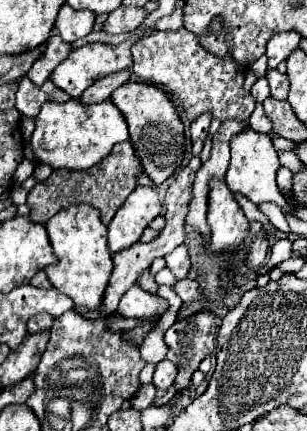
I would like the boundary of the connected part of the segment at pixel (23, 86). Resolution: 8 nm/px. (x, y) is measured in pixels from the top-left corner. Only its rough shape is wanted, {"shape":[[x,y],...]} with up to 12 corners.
{"shape":[[28,76],[18,80],[16,108],[38,116],[44,102],[68,102],[52,80],[34,86]]}

